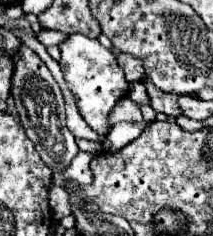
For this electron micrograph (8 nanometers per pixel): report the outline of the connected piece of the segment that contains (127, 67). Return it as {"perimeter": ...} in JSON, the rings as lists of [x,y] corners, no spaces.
{"perimeter":[[[120,53],[116,59],[118,59],[118,65],[122,67],[124,77],[126,77],[128,83],[140,81],[140,77],[144,77],[144,67],[142,67],[142,61],[140,61],[138,57],[132,57],[132,55],[126,55],[126,53]]]}

